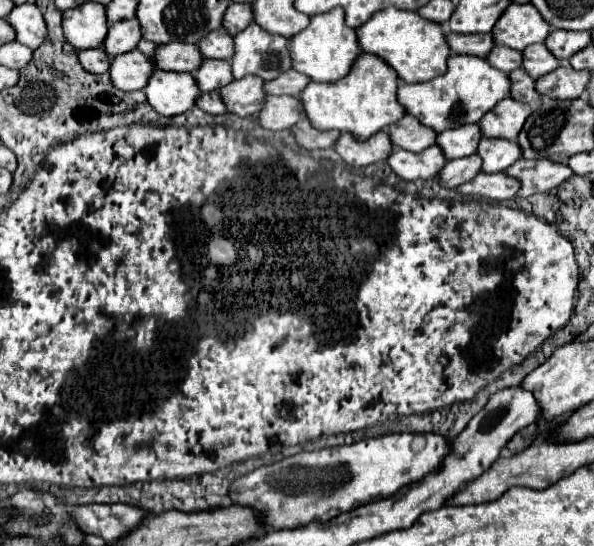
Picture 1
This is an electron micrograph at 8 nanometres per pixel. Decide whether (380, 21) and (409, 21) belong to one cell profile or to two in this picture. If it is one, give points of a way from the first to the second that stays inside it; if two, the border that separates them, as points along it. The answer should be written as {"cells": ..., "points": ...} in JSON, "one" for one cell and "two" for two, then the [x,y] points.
{"cells":"one","points":[[394,20]]}

